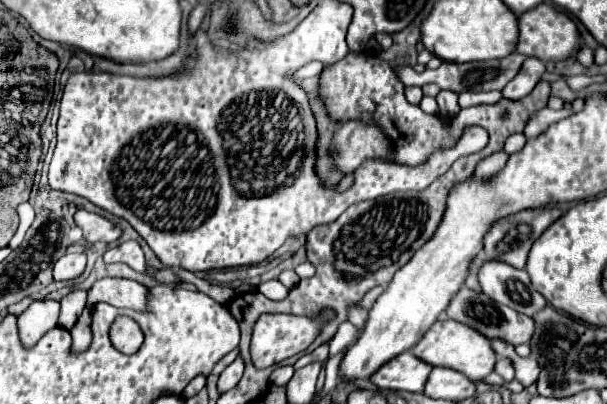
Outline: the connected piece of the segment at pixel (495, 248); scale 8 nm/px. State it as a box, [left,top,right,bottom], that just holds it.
[484,208,562,268]

